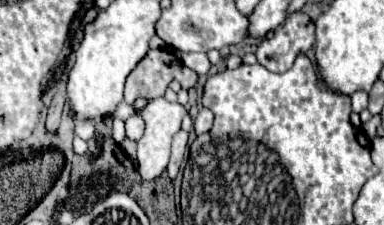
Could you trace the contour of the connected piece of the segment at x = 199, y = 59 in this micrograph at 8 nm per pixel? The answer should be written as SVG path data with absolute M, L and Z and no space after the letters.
M180 53L180 59L182 59L182 63L186 67L190 67L194 71L200 71L198 73L199 76L208 73L208 69L210 69L210 63L206 59L206 53Z

